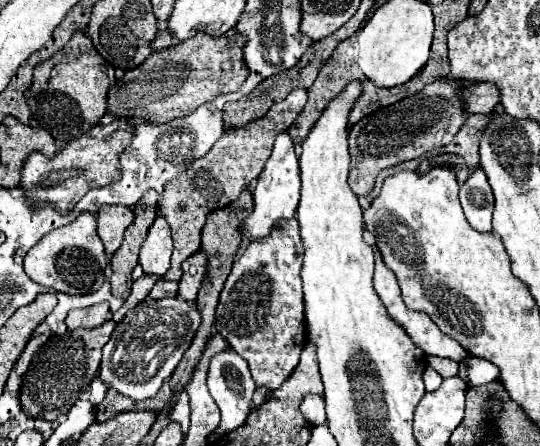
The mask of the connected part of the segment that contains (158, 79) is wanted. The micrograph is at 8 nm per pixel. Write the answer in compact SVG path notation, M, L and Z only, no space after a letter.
M198 31L186 41L180 41L160 53L156 51L140 67L126 71L126 75L110 89L108 113L150 123L166 123L186 117L196 107L240 89L248 77L248 67L242 53L244 45L246 37L240 33L232 33L230 37L210 37L208 33Z

